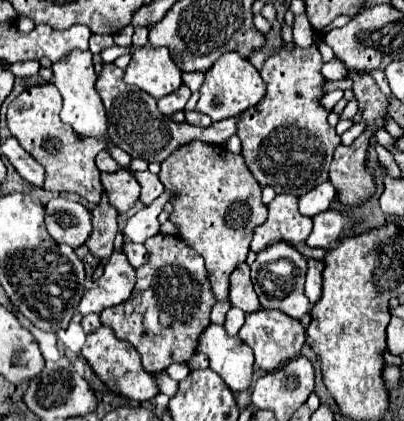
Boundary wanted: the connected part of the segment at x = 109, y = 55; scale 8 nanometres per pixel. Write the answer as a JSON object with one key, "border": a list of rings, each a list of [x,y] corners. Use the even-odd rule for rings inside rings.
{"border":[[[114,44],[113,46],[103,50],[100,53],[100,56],[104,63],[112,63],[118,57],[123,56],[125,54],[129,54],[129,53],[130,53],[130,48],[121,47]]]}

